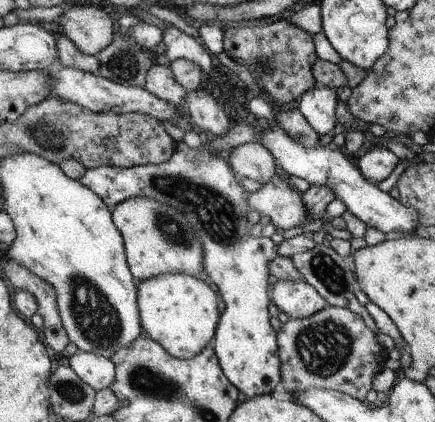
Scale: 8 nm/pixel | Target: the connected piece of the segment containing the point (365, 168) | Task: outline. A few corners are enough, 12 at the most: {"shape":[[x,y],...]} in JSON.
{"shape":[[373,146],[357,167],[366,180],[378,184],[399,162],[389,149]]}

